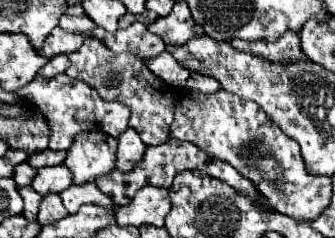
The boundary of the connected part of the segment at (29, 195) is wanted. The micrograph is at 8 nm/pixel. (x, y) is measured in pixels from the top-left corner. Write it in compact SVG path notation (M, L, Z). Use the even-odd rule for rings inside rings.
M18 187L18 193L20 193L22 199L24 199L24 211L22 211L22 215L24 215L26 219L30 219L30 221L36 221L42 195L38 195L32 187Z

